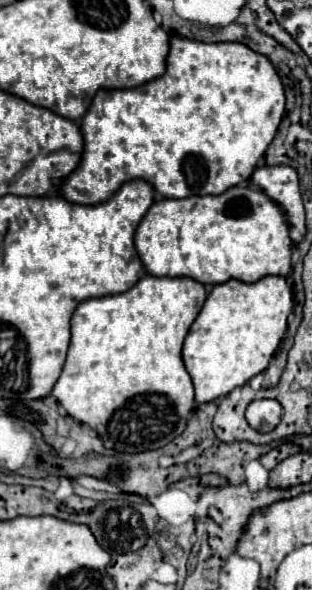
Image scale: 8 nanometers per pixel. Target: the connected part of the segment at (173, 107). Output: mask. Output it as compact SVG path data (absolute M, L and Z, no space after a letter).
M170 37L166 71L162 77L134 89L100 89L82 119L84 151L80 165L62 181L58 193L70 203L96 205L108 201L122 183L144 179L164 197L220 195L234 185L244 185L258 159L272 143L284 115L284 87L262 55L244 43L202 43Z

